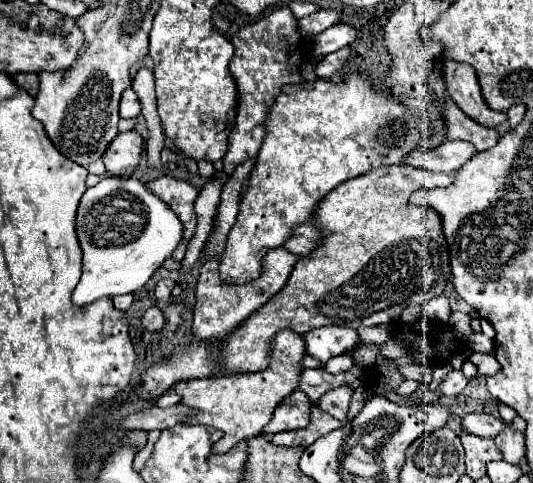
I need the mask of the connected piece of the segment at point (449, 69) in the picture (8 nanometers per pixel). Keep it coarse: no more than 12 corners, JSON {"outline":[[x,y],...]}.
{"outline":[[444,59],[444,81],[474,121],[498,127],[506,113],[488,109],[472,65]]}

